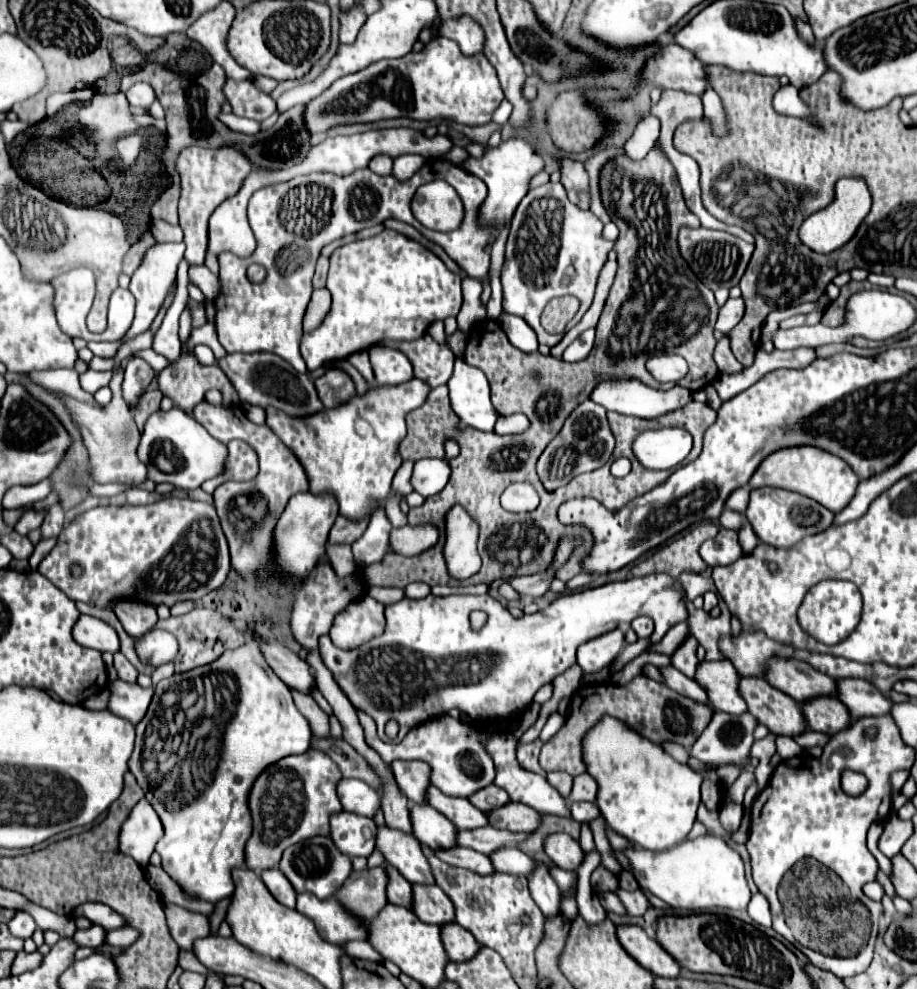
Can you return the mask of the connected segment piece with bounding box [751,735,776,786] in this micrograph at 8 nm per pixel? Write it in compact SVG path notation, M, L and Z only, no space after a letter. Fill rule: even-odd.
M767 735L765 739L757 741L751 749L751 759L759 757L762 770L764 770L764 780L757 780L757 786L767 786L773 774L773 768L770 766L771 755L776 753L775 735ZM770 775L770 776L769 776Z

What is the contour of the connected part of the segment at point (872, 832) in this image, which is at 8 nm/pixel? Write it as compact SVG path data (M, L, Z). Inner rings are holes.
M873 823L871 829L869 829L869 833L867 833L867 847L869 847L869 851L871 851L875 857L881 857L881 855L883 855L883 853L879 851L879 847L877 847L877 841L879 841L879 837L881 837L881 833L883 833L883 823Z

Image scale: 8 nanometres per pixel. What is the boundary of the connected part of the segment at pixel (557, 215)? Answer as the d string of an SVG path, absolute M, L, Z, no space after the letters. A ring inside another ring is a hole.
M547 183L531 189L517 207L507 237L501 273L503 311L523 317L537 333L539 343L549 347L557 345L565 331L569 331L591 306L597 285L595 271L603 269L611 249L613 241L603 237L603 221L591 211L577 209L577 205L569 201L561 183ZM551 239L559 239L559 247L553 247ZM563 295L575 295L580 301L579 309L563 333L549 335L539 323L541 313L553 297Z

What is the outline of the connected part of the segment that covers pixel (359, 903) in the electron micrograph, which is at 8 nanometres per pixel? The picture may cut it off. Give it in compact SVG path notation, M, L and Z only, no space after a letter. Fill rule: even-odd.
M385 865L365 871L353 871L349 881L337 891L337 897L361 919L373 919L387 905L389 875Z

